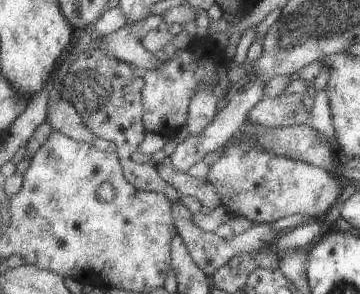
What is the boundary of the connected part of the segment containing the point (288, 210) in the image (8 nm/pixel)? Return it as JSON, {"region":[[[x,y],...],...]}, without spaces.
{"region":[[[249,143],[225,149],[221,159],[210,167],[207,179],[231,214],[239,213],[255,224],[275,223],[295,214],[301,214],[305,220],[323,217],[337,203],[343,186],[339,178],[323,167],[273,155]]]}

